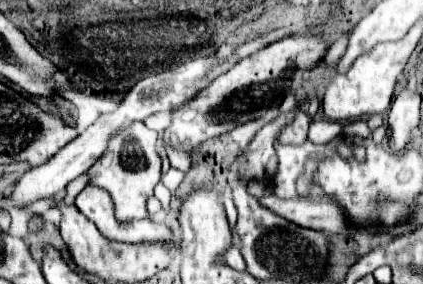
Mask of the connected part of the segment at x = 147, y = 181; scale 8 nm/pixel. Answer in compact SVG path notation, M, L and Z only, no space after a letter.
M135 122L129 130L123 130L117 134L117 138L113 138L113 142L109 142L109 150L105 150L105 154L89 170L91 184L101 186L111 194L115 204L115 218L121 224L149 218L145 202L161 180L161 156L157 154L155 146L157 132L149 130L143 122Z

